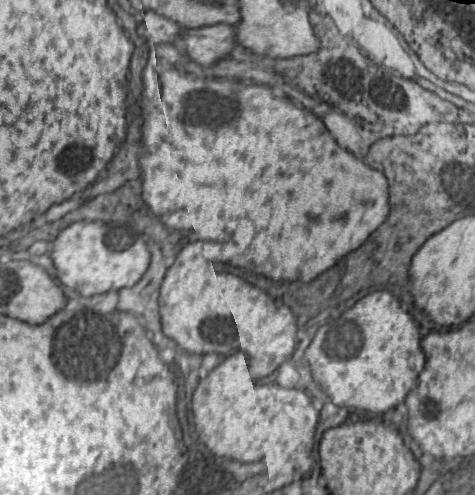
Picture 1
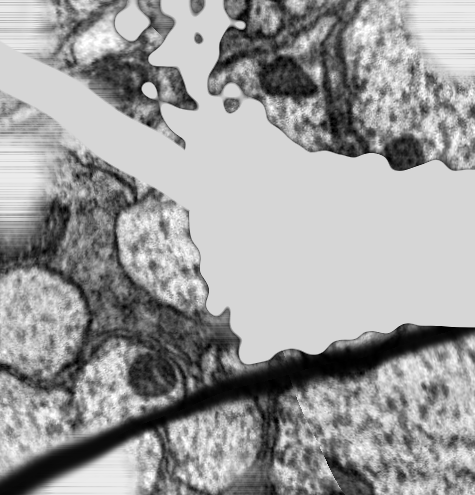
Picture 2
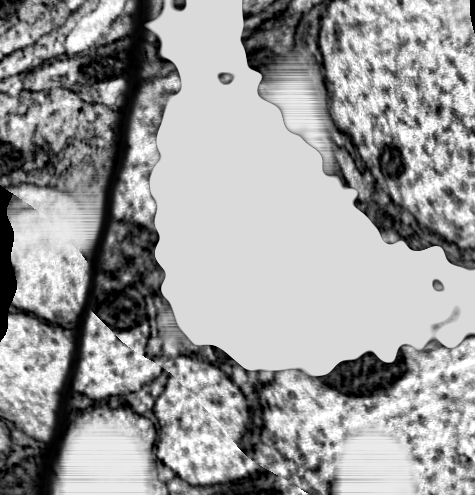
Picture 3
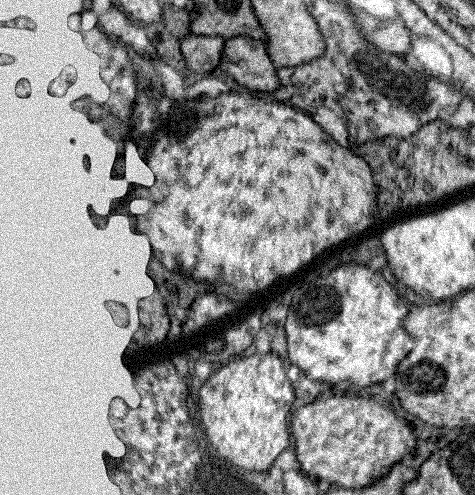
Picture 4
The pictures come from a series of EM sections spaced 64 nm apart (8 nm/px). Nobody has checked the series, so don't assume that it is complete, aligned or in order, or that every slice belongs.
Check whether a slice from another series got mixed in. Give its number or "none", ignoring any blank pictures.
none

